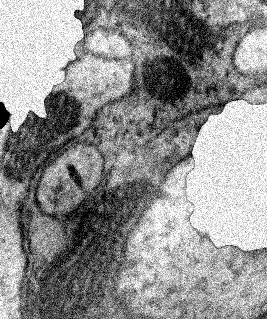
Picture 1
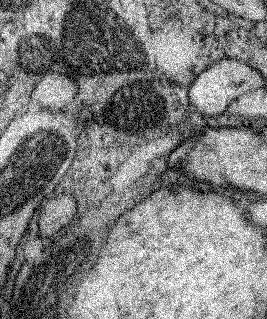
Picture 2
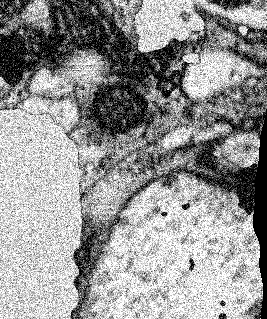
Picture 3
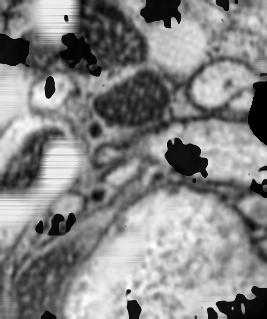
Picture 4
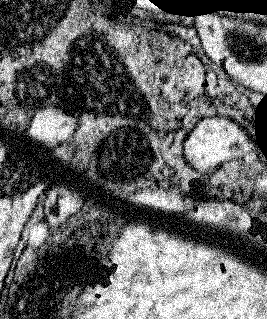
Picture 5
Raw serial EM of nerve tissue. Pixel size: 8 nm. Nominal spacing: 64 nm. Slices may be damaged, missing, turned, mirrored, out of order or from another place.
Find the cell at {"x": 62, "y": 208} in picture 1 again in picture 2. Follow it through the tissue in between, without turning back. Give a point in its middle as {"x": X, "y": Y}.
{"x": 57, "y": 214}

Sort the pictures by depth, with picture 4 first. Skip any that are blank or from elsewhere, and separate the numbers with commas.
4, 2, 5, 3, 1

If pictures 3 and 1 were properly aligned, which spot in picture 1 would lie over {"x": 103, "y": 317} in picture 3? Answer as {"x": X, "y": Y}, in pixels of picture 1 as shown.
{"x": 126, "y": 286}

